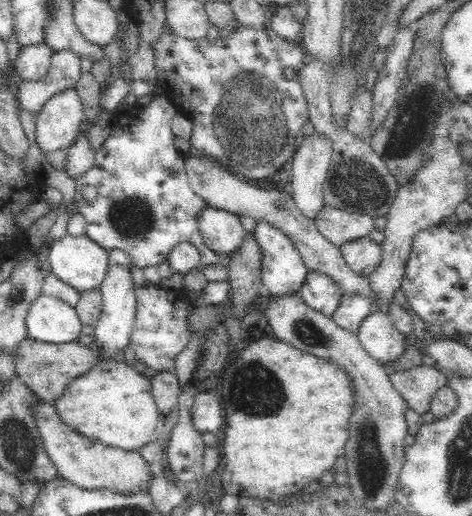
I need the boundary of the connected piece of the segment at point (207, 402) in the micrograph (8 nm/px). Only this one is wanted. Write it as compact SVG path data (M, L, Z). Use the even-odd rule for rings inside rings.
M207 390L197 393L190 411L192 424L199 433L213 433L216 436L225 425L224 409Z

